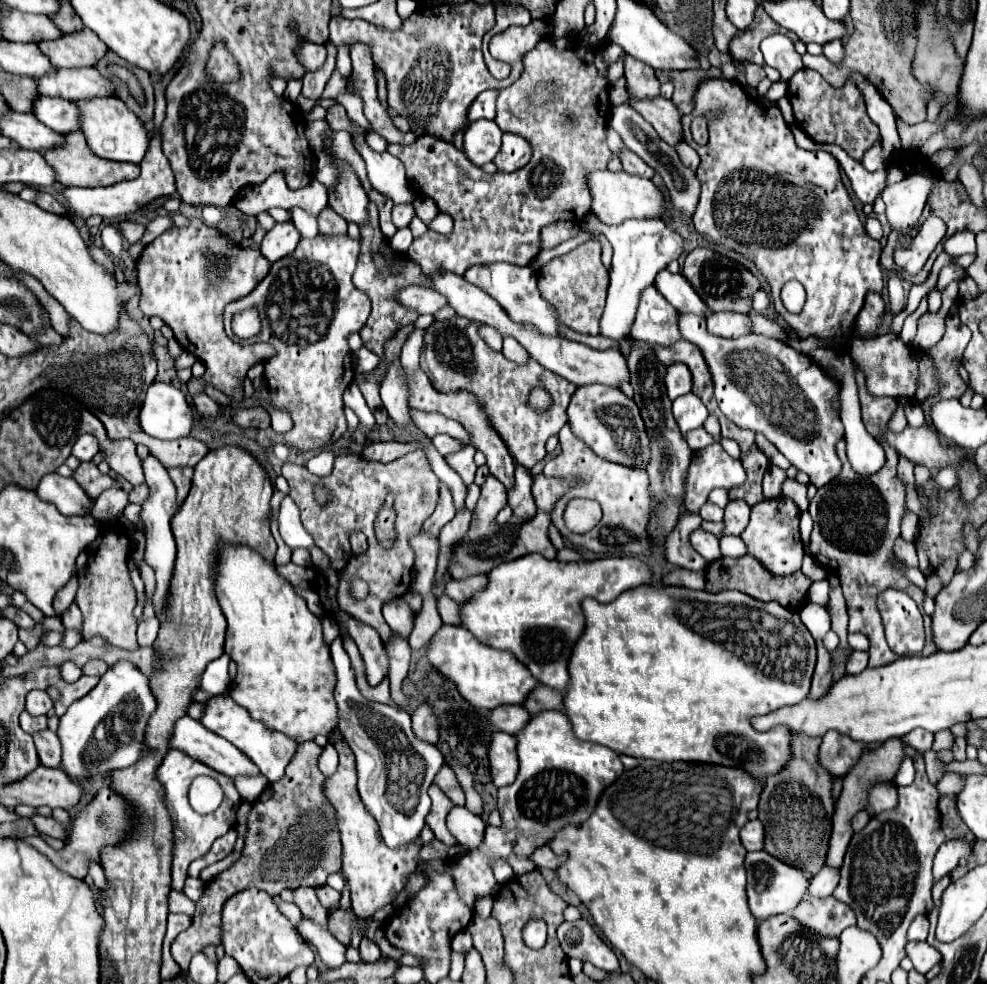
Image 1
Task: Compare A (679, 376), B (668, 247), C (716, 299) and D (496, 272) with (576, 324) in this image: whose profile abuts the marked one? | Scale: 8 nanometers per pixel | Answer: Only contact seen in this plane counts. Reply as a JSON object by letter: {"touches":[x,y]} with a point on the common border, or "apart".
{"A":"apart","B":{"touches":[605,301]},"C":"apart","D":{"touches":[548,300]}}

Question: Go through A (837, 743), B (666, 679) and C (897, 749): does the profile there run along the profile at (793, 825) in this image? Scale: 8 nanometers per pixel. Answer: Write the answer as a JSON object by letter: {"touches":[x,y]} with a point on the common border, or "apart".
{"A":{"touches":[819,765]},"B":{"touches":[785,763]},"C":{"touches":[830,834]}}

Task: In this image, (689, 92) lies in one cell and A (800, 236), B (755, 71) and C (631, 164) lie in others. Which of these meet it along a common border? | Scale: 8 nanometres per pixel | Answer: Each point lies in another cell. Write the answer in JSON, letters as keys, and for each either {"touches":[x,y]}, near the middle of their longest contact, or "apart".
{"A":{"touches":[697,91]},"B":"apart","C":"apart"}

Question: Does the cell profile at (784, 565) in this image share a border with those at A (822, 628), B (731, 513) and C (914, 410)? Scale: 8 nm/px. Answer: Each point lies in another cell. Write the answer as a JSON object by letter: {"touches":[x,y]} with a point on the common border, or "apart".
{"A":"apart","B":{"touches":[748,521]},"C":"apart"}

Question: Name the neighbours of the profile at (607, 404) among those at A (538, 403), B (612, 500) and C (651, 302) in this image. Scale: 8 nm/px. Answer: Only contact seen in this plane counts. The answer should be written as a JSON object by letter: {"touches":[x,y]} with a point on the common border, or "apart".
{"A":"apart","B":{"touches":[597,453]},"C":"apart"}

